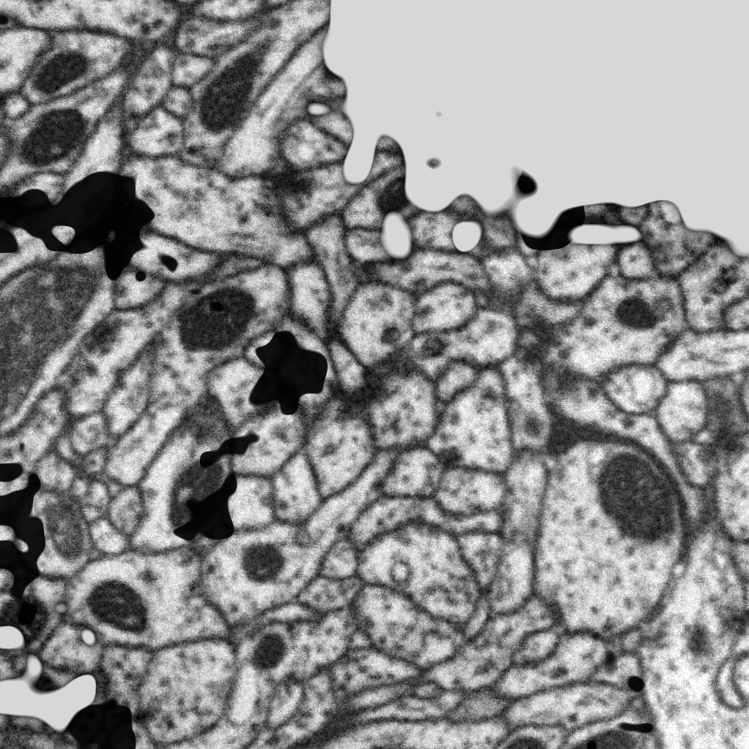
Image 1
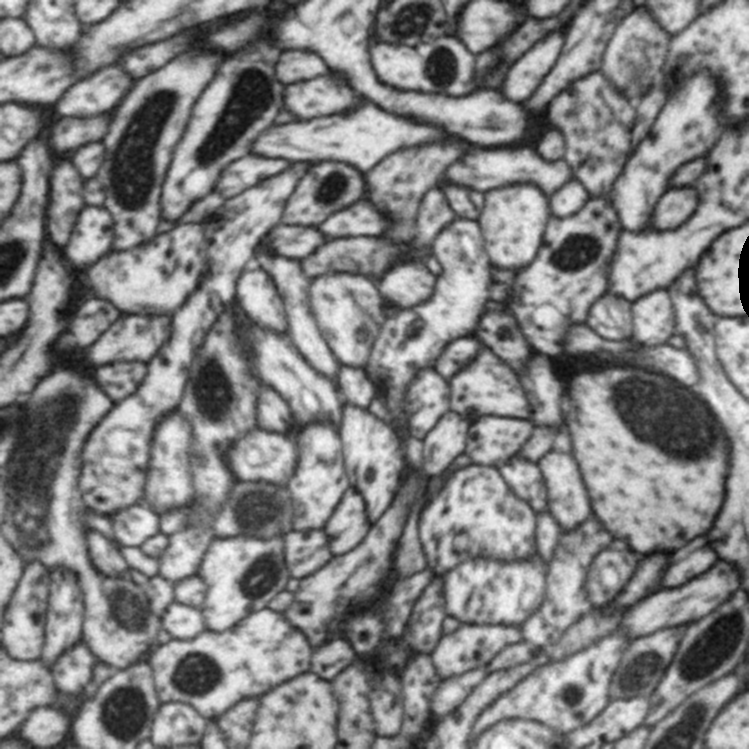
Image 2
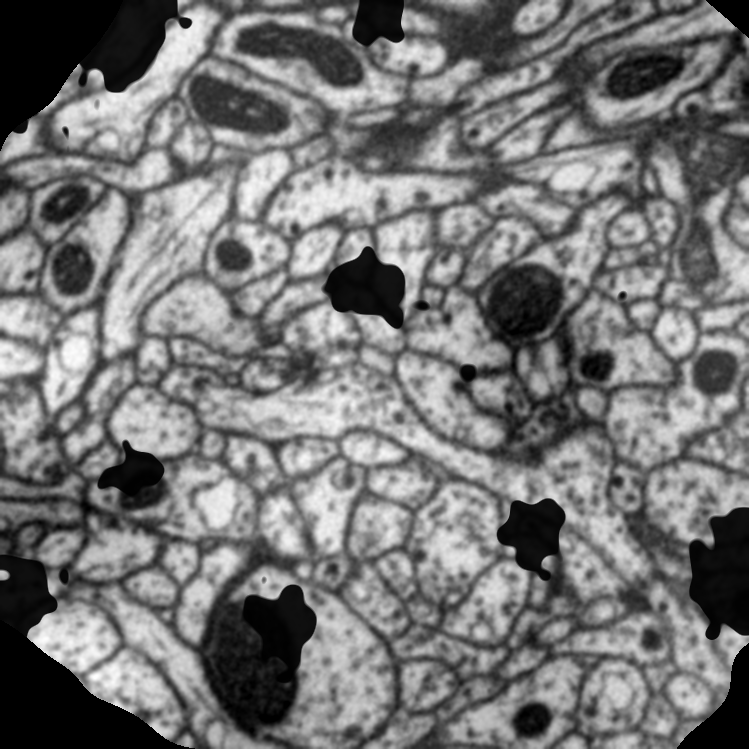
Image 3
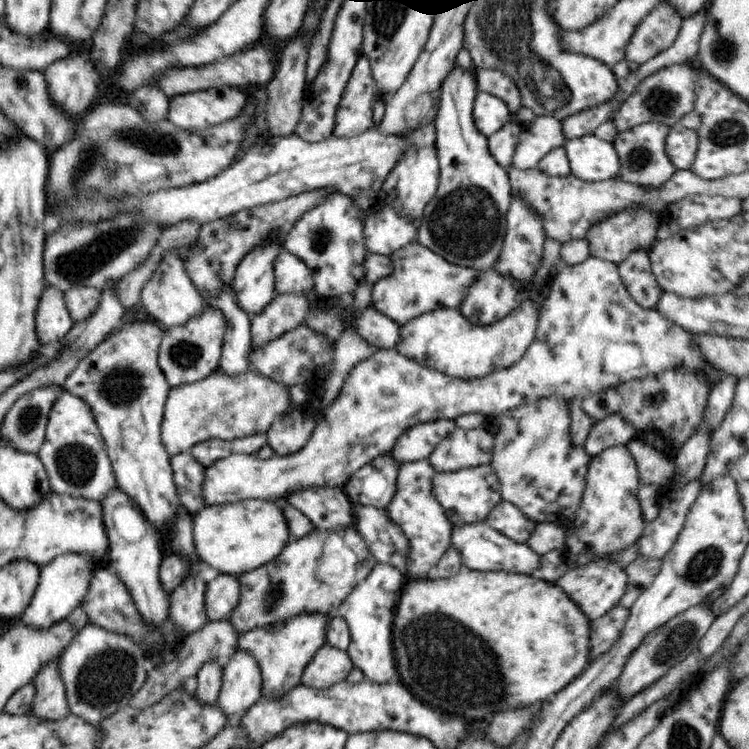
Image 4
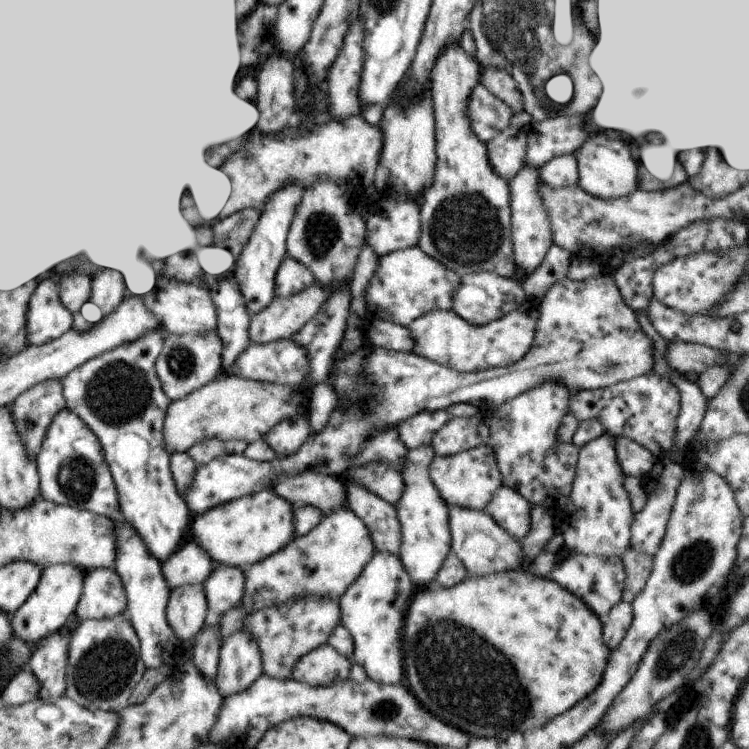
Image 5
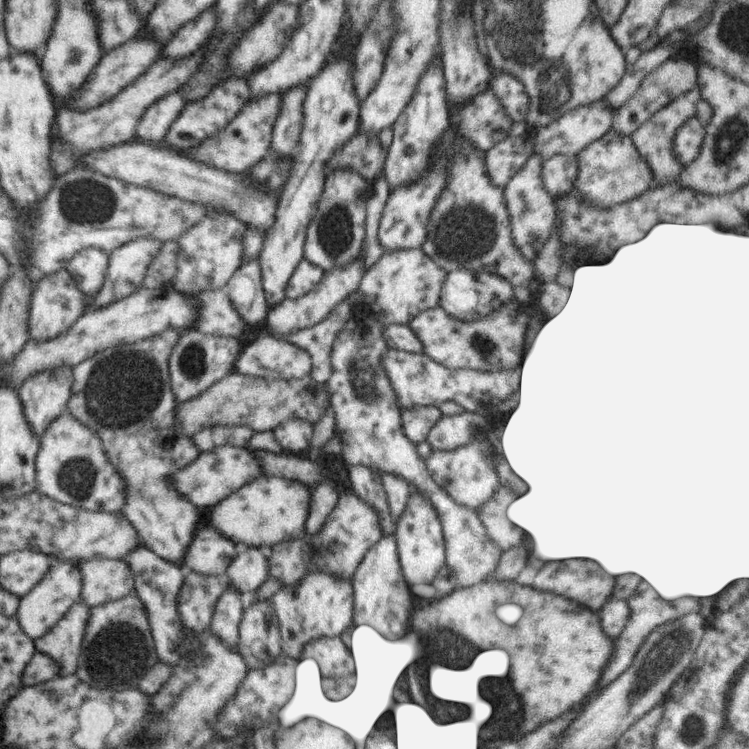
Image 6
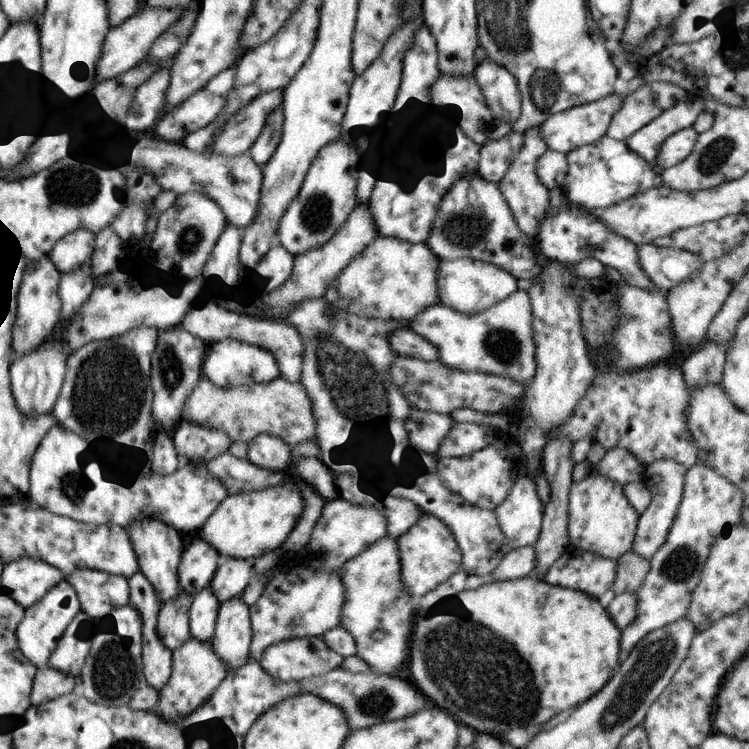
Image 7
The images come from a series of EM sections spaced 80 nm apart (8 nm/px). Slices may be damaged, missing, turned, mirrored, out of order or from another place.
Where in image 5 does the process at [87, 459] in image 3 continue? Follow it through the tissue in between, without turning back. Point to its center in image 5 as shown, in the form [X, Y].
[223, 590]

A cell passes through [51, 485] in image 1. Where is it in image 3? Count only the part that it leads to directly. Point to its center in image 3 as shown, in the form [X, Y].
[665, 227]

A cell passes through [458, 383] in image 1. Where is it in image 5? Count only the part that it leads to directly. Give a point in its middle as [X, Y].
[381, 478]

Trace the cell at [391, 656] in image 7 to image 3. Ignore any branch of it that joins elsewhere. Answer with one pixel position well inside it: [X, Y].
[220, 569]

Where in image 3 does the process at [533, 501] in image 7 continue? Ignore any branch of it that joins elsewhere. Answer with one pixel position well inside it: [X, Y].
[396, 569]

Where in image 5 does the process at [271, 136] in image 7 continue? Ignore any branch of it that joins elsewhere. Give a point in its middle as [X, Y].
[275, 79]

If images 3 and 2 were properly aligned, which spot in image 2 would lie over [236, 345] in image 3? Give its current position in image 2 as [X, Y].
[399, 244]

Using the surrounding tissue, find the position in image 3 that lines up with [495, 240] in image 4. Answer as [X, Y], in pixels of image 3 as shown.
[536, 337]

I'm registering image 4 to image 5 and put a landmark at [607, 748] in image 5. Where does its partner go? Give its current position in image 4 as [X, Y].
[595, 740]

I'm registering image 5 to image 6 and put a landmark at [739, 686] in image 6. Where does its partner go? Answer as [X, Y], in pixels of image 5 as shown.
[741, 700]

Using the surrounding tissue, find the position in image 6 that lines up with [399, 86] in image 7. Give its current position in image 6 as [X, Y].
[407, 98]

